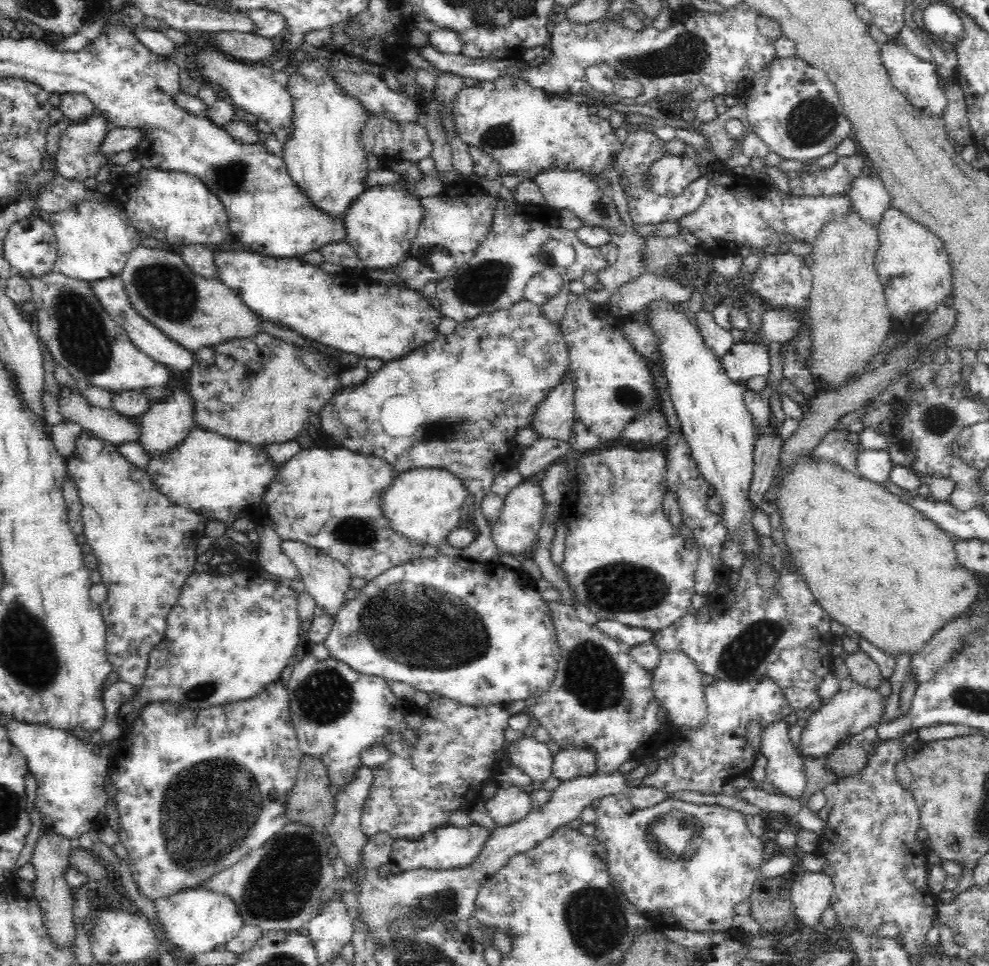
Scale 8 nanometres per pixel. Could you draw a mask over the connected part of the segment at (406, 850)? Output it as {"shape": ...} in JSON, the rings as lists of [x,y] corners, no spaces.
{"shape":[[[476,823],[468,828],[446,826],[426,832],[422,840],[407,842],[407,840],[394,840],[391,847],[391,856],[388,862],[390,873],[401,873],[409,870],[452,870],[452,868],[466,868],[472,865],[483,852],[490,838],[488,829]]]}

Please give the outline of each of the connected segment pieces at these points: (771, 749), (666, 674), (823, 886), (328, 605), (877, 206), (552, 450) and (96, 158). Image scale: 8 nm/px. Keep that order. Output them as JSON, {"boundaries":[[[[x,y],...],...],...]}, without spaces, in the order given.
{"boundaries":[[[[784,720],[762,731],[758,754],[766,757],[766,781],[789,798],[802,795],[806,785],[804,762],[789,738],[790,726]]],[[[662,649],[659,661],[653,670],[652,690],[660,705],[668,710],[671,723],[678,730],[684,726],[698,726],[706,718],[706,705],[703,702],[701,672],[697,664],[682,649]]],[[[797,871],[790,894],[794,918],[802,928],[818,932],[822,912],[831,905],[832,879],[823,872]]],[[[284,540],[281,547],[284,554],[288,555],[295,564],[298,579],[304,582],[305,590],[314,598],[316,606],[322,608],[326,616],[333,617],[346,602],[346,592],[350,590],[350,584],[352,584],[350,581],[352,575],[346,565],[338,562],[334,557],[328,556],[322,549],[301,542]]],[[[878,175],[856,178],[849,192],[854,211],[872,229],[878,229],[885,210],[891,206],[888,191]]],[[[538,437],[530,446],[522,449],[521,459],[518,462],[517,469],[520,471],[520,474],[523,476],[524,480],[529,480],[530,476],[536,474],[540,475],[550,464],[554,463],[557,458],[568,458],[568,443],[562,439],[555,438],[544,438]]],[[[95,111],[86,122],[82,122],[82,124],[72,124],[66,128],[60,138],[59,146],[55,153],[58,172],[66,180],[85,180],[86,178],[95,177],[98,170],[100,170],[104,164],[110,165],[111,156],[97,154],[95,150],[103,141],[106,133],[112,129],[111,124],[107,124],[101,112],[97,111]]]]}

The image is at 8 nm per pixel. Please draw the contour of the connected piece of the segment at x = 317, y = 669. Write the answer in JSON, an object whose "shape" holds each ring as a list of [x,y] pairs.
{"shape":[[[306,648],[293,664],[286,688],[290,695],[291,722],[296,731],[300,753],[323,765],[328,774],[330,790],[334,795],[344,793],[347,785],[357,780],[357,768],[362,766],[360,755],[372,746],[382,744],[388,730],[400,731],[409,742],[414,742],[414,730],[402,720],[402,716],[396,716],[398,712],[405,710],[404,704],[393,695],[386,679],[360,674],[347,664],[330,657],[318,660]]]}

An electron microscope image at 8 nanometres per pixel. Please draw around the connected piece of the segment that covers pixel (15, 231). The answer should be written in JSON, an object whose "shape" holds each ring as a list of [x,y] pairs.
{"shape":[[[40,214],[28,216],[10,225],[3,242],[4,259],[13,273],[22,279],[39,279],[53,271],[57,258],[57,239],[52,225]]]}

